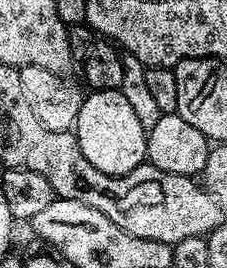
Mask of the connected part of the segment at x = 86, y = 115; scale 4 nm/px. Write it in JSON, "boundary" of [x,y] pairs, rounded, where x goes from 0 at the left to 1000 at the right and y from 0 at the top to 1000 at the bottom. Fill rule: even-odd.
{"boundary":[[[524,332],[401,340],[352,396],[344,451],[317,481],[352,530],[352,560],[370,560],[370,590],[423,619],[423,634],[458,634],[458,649],[542,657],[599,619],[648,608],[643,496],[648,478],[599,440],[564,366]]]}

